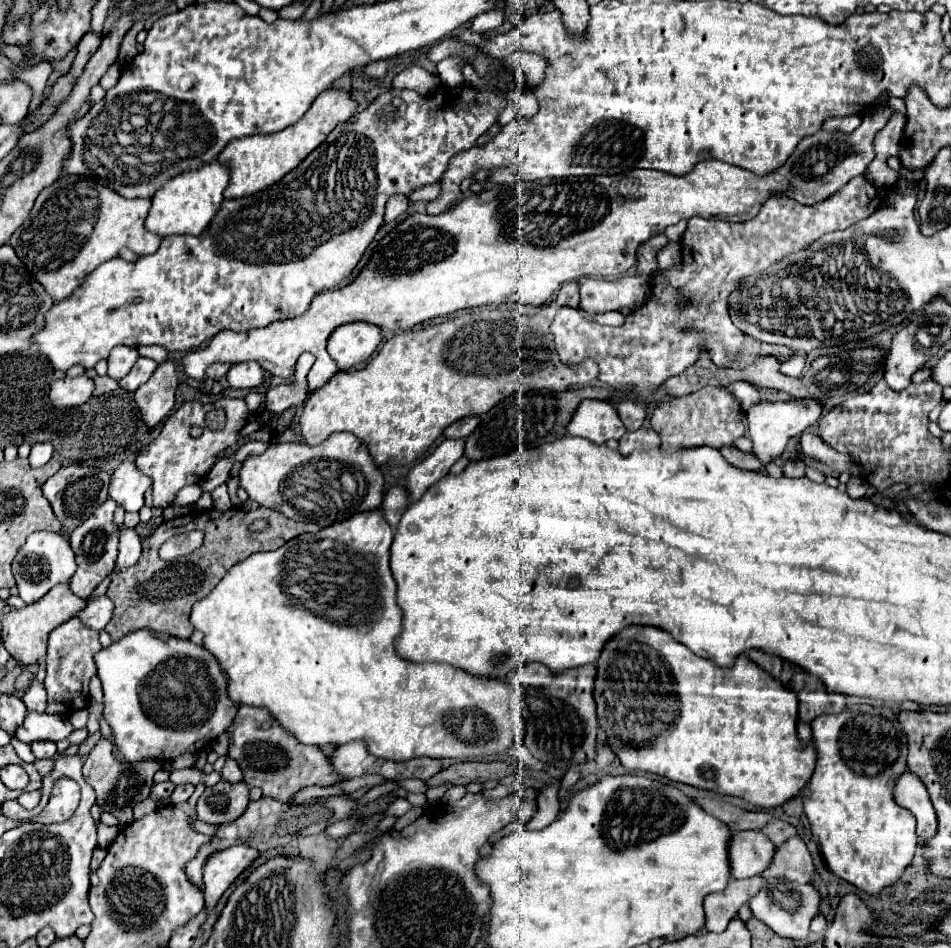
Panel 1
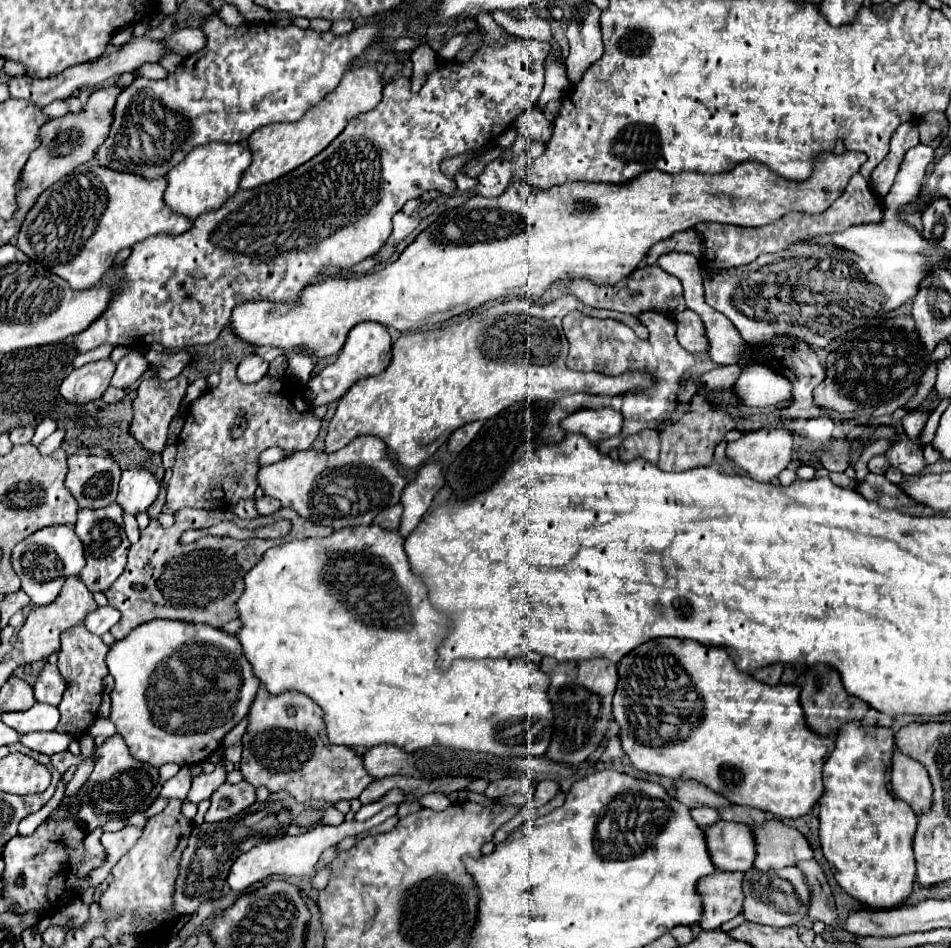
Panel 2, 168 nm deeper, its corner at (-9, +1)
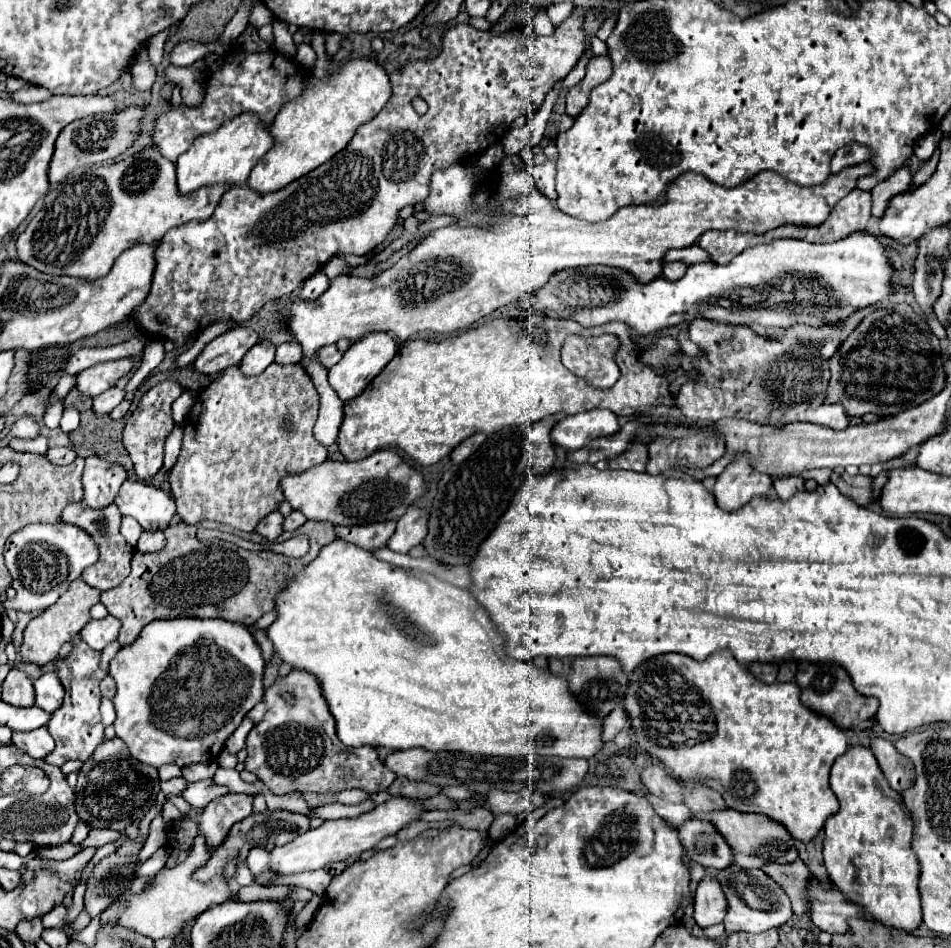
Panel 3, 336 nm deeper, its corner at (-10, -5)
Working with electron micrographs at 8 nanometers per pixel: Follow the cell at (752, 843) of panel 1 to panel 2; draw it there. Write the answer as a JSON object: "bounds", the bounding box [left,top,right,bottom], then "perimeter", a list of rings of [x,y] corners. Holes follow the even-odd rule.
{"bounds":[703,821,755,871],"perimeter":[[[717,821],[703,829],[709,857],[721,871],[747,871],[755,859],[755,839],[751,829],[733,821]]]}

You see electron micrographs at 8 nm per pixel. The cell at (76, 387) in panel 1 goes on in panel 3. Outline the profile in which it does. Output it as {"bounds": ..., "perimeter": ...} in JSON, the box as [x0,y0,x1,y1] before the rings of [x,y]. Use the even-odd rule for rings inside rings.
{"bounds":[76,359,132,397],"perimeter":[[[118,359],[118,361],[106,361],[98,363],[94,367],[88,367],[76,375],[76,389],[82,395],[96,397],[102,391],[114,387],[114,383],[126,375],[132,369],[130,359]]]}

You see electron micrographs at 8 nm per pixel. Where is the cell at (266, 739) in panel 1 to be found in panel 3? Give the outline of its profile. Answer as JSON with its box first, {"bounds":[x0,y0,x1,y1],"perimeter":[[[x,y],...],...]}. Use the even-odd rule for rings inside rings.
{"bounds":[246,671,396,795],"perimeter":[[[292,671],[286,677],[278,677],[264,693],[264,703],[266,703],[266,715],[264,719],[254,725],[254,729],[248,733],[246,739],[246,769],[262,779],[262,783],[274,793],[274,795],[284,795],[290,791],[310,791],[310,793],[340,793],[344,789],[364,789],[366,793],[378,793],[386,791],[396,775],[384,767],[384,763],[378,759],[376,749],[372,747],[358,747],[350,749],[340,743],[334,731],[334,717],[330,715],[326,701],[322,699],[322,693],[318,693],[318,683],[310,679],[310,675],[302,671]],[[288,691],[296,699],[294,703],[286,703],[282,699],[282,693]]]}

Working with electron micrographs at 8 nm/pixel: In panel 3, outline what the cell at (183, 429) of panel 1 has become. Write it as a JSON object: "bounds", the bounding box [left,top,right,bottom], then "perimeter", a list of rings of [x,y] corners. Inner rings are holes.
{"bounds":[170,363,328,531],"perimeter":[[[272,363],[262,375],[256,375],[254,379],[246,379],[244,375],[240,375],[238,371],[238,365],[230,365],[226,369],[220,371],[220,375],[210,383],[210,387],[206,391],[202,391],[190,411],[190,415],[186,417],[186,423],[184,423],[184,441],[182,441],[182,451],[178,455],[178,461],[176,465],[172,467],[170,471],[170,487],[172,487],[172,493],[174,493],[174,499],[176,499],[176,513],[180,515],[182,521],[186,523],[200,523],[200,521],[218,521],[218,523],[224,523],[224,525],[230,525],[238,531],[254,531],[256,523],[272,513],[276,509],[276,505],[282,499],[282,493],[278,491],[278,481],[284,477],[284,475],[292,475],[292,473],[298,473],[298,471],[306,471],[322,461],[326,461],[328,458],[328,451],[324,445],[320,445],[316,439],[314,439],[314,423],[318,419],[318,393],[310,381],[310,377],[306,373],[296,373],[294,377],[294,365],[276,365]]]}

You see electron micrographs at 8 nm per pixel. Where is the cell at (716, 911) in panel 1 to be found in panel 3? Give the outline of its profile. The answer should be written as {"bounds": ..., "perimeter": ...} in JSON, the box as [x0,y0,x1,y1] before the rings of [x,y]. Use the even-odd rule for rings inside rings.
{"bounds":[694,869,728,929],"perimeter":[[[706,869],[706,875],[698,883],[694,897],[694,921],[704,929],[722,923],[726,913],[728,913],[728,901],[722,885],[718,883],[716,871]]]}

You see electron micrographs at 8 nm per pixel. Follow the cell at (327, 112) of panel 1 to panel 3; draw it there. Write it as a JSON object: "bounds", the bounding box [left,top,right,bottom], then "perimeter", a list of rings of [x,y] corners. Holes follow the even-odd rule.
{"bounds":[248,59,392,193],"perimeter":[[[366,59],[348,61],[330,79],[310,83],[310,87],[306,87],[306,95],[302,95],[302,99],[294,99],[294,103],[286,103],[270,125],[274,147],[252,169],[248,187],[258,193],[276,191],[326,163],[348,145],[356,127],[382,111],[390,95],[392,89],[386,71],[378,63]]]}

